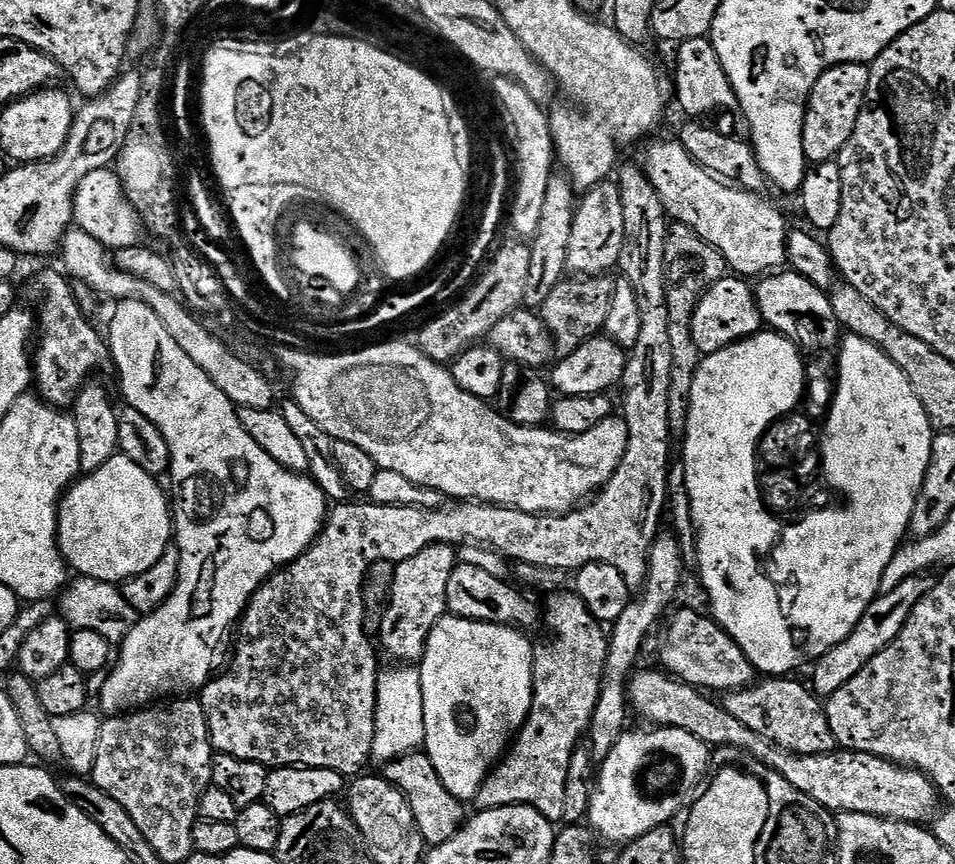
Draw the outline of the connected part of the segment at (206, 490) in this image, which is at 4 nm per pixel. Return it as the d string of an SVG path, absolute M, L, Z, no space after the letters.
M131 299L119 301L115 307L116 309L112 312L112 321L108 324L108 332L106 331L106 343L111 363L114 368L116 364L116 372L120 375L120 392L124 395L125 400L123 403L129 408L138 410L138 414L150 418L150 422L154 422L154 426L158 426L158 430L162 430L170 450L170 458L172 459L170 477L172 476L172 484L176 487L176 500L174 496L174 544L179 549L179 568L173 592L151 613L141 615L136 623L129 628L128 633L124 635L124 639L119 645L118 659L109 671L106 686L102 688L102 694L98 698L98 704L100 704L101 710L105 712L103 715L108 718L135 712L155 705L157 702L167 701L169 698L184 698L189 694L199 693L204 685L213 679L212 663L216 660L216 647L219 646L220 639L227 634L228 627L232 623L233 627L243 617L254 593L273 574L296 561L316 541L316 537L319 536L320 529L324 527L325 519L330 512L329 498L324 495L311 475L297 474L291 468L282 467L274 458L270 458L270 454L266 454L266 450L262 450L262 446L258 446L258 442L254 442L254 438L250 438L246 426L242 426L236 405L230 402L230 398L226 398L226 394L222 394L222 390L218 390L218 386L214 386L214 382L210 382L210 378L200 369L198 362L194 362L194 358L190 358L190 354L186 354L186 350L182 350L182 346L178 346L178 342L172 336L172 331L164 325L162 317L152 310L151 306L142 300Z

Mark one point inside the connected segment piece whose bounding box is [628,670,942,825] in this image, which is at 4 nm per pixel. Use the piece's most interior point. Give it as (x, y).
(842, 781)

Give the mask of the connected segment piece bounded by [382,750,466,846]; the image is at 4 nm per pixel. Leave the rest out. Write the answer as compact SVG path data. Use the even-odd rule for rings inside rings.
M407 752L399 760L392 760L383 765L382 775L384 779L400 788L410 802L410 810L414 810L414 818L418 822L418 830L425 845L435 846L442 842L450 842L450 838L454 838L454 834L458 834L464 827L465 801L454 798L454 794L450 794L450 790L442 786L442 778L438 778L438 770L434 770L434 762L430 762L427 752Z

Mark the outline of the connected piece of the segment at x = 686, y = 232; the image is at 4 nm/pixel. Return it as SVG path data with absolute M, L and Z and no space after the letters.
M673 223L668 229L664 247L664 281L666 282L666 306L670 310L670 430L673 437L683 437L688 429L690 414L690 394L694 390L696 371L700 369L701 355L698 346L694 346L692 319L698 302L714 286L714 282L723 280L730 269L726 258L710 242L706 242L690 226Z

